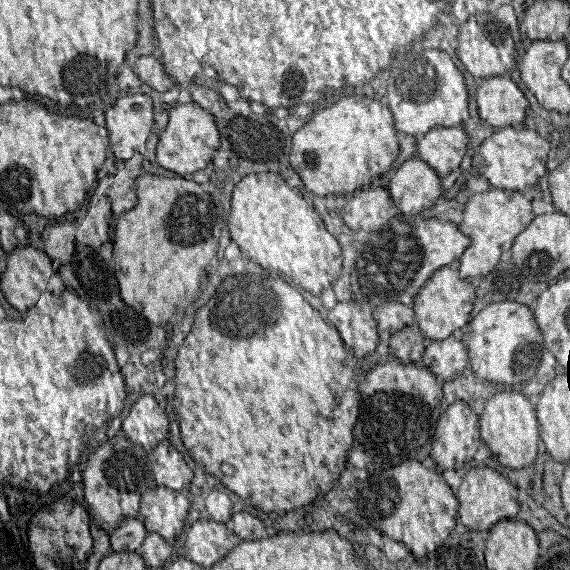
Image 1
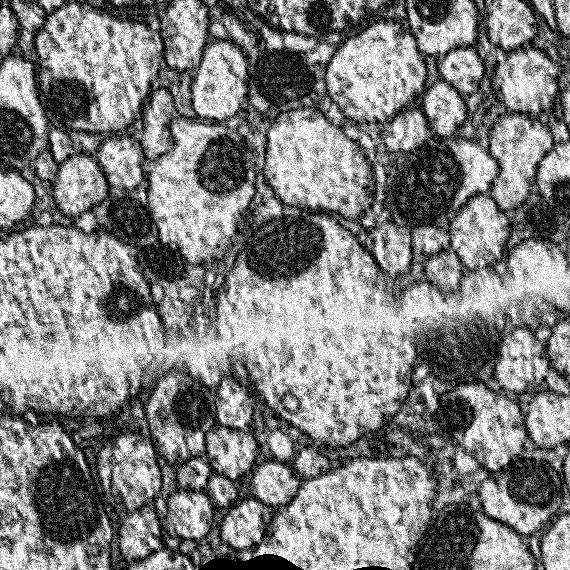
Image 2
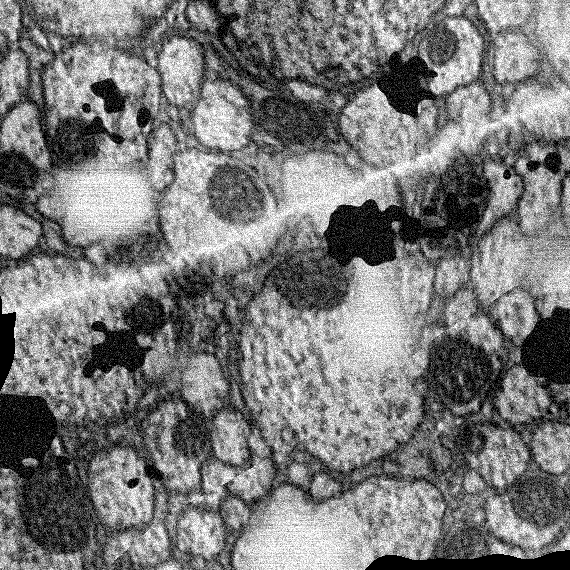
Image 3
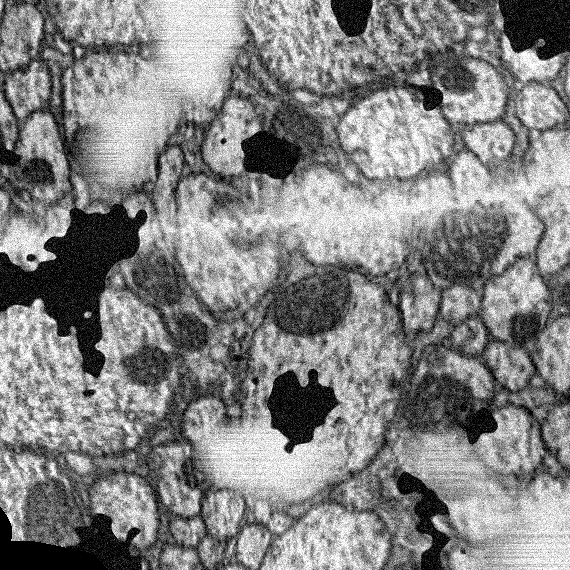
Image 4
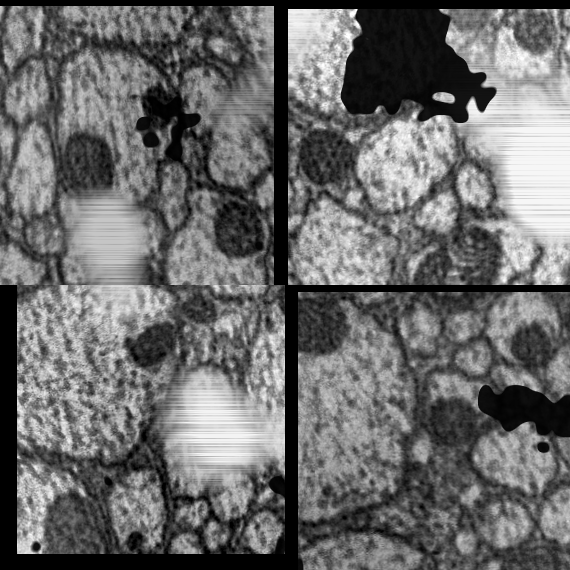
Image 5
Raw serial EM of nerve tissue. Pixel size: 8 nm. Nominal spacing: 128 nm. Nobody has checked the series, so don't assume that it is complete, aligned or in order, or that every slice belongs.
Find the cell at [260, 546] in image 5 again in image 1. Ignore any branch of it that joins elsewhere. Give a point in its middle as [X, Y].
[208, 542]

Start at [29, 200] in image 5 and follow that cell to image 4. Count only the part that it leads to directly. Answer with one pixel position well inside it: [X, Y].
[42, 167]

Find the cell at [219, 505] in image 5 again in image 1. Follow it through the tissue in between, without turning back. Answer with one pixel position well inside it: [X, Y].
[165, 512]

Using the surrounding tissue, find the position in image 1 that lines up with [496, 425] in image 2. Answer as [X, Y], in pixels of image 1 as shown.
[424, 513]

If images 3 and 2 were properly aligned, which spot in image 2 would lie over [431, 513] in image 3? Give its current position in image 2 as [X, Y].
[422, 497]

